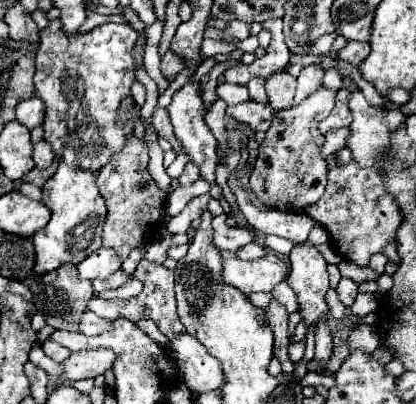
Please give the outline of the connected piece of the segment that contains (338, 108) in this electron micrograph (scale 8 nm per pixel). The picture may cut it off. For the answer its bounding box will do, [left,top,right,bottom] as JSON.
[319,88,351,134]

